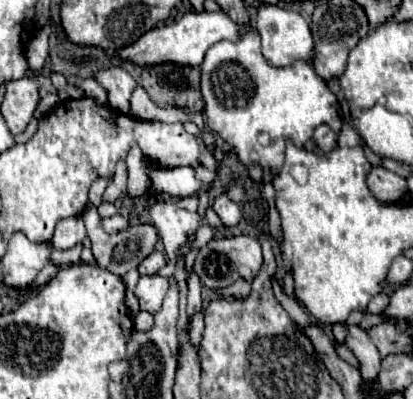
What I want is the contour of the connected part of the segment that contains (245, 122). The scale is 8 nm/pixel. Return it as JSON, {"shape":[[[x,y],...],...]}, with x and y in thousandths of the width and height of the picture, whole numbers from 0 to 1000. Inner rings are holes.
{"shape":[[[617,75],[588,80],[579,105],[535,100],[506,120],[487,160],[487,231],[496,251],[501,316],[511,321],[511,331],[530,336],[550,361],[564,366],[588,416],[622,411],[632,421],[646,421],[656,441],[671,441],[685,416],[695,351],[709,351],[714,366],[734,371],[734,361],[753,346],[758,326],[772,311],[792,311],[816,336],[831,316],[821,256],[811,236],[792,221],[787,201],[768,195],[758,170],[738,155],[719,155],[700,170],[651,165],[632,135],[632,95]]]}

